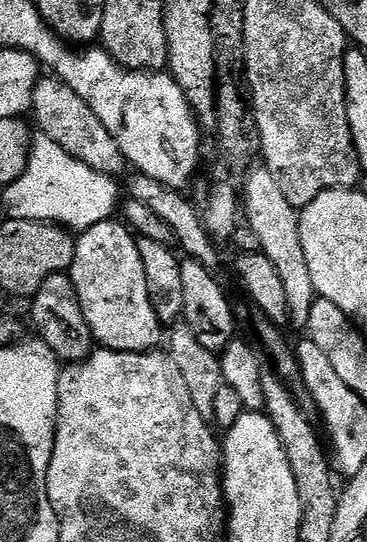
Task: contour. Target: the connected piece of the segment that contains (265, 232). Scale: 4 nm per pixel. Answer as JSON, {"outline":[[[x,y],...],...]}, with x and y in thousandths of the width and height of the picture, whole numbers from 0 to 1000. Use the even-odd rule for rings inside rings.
{"outline":[[[725,306],[676,315],[668,330],[673,341],[657,347],[657,362],[668,371],[668,413],[687,419],[711,439],[708,465],[722,469],[722,476],[733,476],[733,483],[744,483],[744,491],[755,491],[755,506],[766,506],[777,550],[787,550],[790,596],[807,598],[815,609],[834,607],[842,572],[853,572],[853,557],[864,548],[853,511],[842,507],[842,483],[831,483],[831,454],[820,454],[815,391],[787,373],[787,365],[766,358],[755,328],[744,328]]]}

